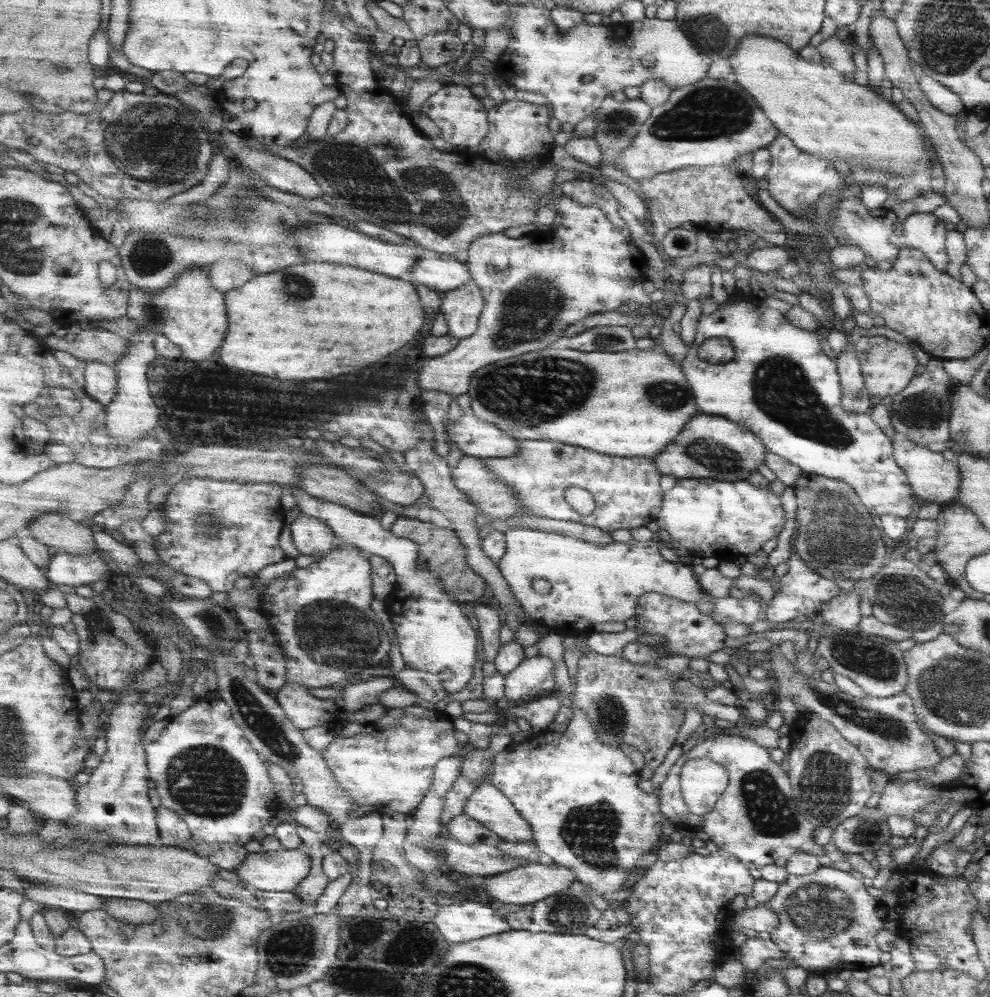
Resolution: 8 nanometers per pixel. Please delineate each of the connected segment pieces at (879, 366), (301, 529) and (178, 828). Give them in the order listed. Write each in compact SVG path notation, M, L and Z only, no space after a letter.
M861 336L861 338L855 338L853 348L855 348L855 354L861 364L865 390L873 402L881 400L885 396L891 398L893 394L899 394L915 378L915 368L919 364L919 360L915 358L913 350L907 344L899 344L899 342L887 340L883 336L869 336L869 338Z
M301 512L289 526L289 530L301 556L321 558L323 554L329 554L333 550L335 532L323 520L311 518L309 514Z
M163 806L157 808L157 816L159 816L159 830L165 846L187 848L189 840L193 840L193 832L189 824L181 816L177 816L177 812Z

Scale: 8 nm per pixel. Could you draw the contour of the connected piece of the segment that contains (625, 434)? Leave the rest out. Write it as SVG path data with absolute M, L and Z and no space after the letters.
M659 346L653 350L631 352L545 348L521 356L521 360L509 358L481 368L471 378L469 398L475 416L499 426L509 434L515 434L515 438L521 442L541 442L547 438L551 442L567 442L571 446L583 446L617 458L655 458L657 454L663 454L663 448L669 446L685 424L699 412L699 404L695 400L695 392L691 392L691 386L687 384L683 364L673 362Z

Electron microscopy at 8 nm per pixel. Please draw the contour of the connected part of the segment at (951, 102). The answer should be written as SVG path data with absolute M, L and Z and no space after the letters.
M923 76L923 78L919 80L919 84L921 84L923 96L927 98L927 102L929 102L935 110L939 110L939 112L943 112L943 114L947 114L947 116L951 116L951 118L955 118L957 114L965 112L965 108L963 108L963 104L961 104L961 98L959 98L957 94L953 94L949 88L941 86L939 82L935 82L935 80L927 78L927 76Z

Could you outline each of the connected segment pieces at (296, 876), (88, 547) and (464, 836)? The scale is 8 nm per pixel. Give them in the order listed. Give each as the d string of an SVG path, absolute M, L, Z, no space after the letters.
M301 850L249 854L235 874L249 890L295 892L313 870L313 858Z
M47 514L31 524L31 534L37 542L53 548L55 554L71 556L95 556L101 554L95 542L97 528L89 524L79 524L71 518L59 514Z
M459 816L453 818L451 824L447 824L447 830L453 840L459 840L463 844L487 844L487 846L499 846L501 836L489 830L485 824L481 824L475 818L469 816Z

